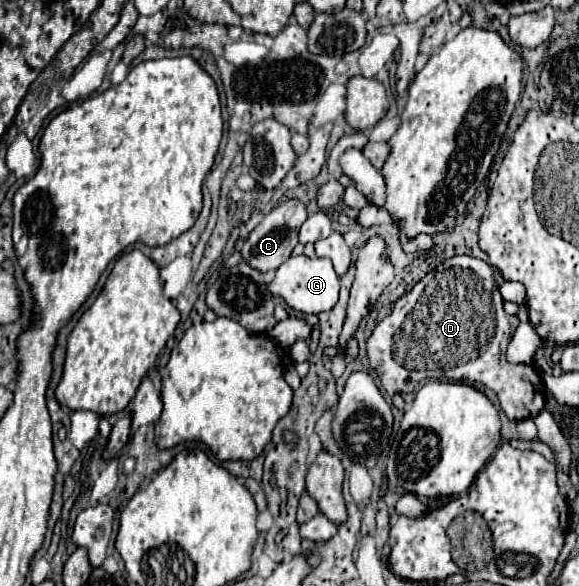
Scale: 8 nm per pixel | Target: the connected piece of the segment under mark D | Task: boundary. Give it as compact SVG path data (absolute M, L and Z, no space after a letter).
M453 256L431 270L409 292L405 292L393 306L393 312L377 322L367 340L369 366L379 376L389 396L413 392L423 380L449 380L449 382L477 382L493 390L499 398L501 410L513 422L535 418L545 408L545 384L527 364L509 364L505 360L505 346L511 336L511 324L503 312L503 298L493 278L493 268L473 256Z

